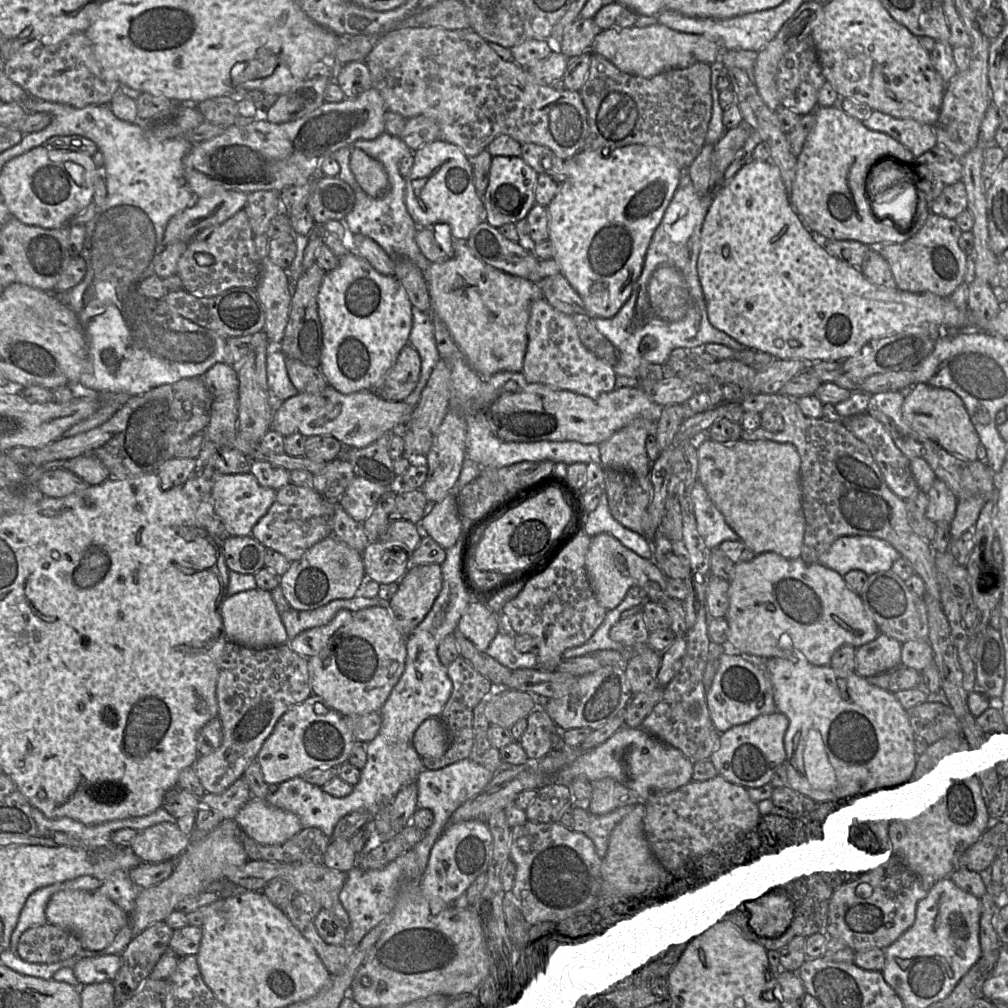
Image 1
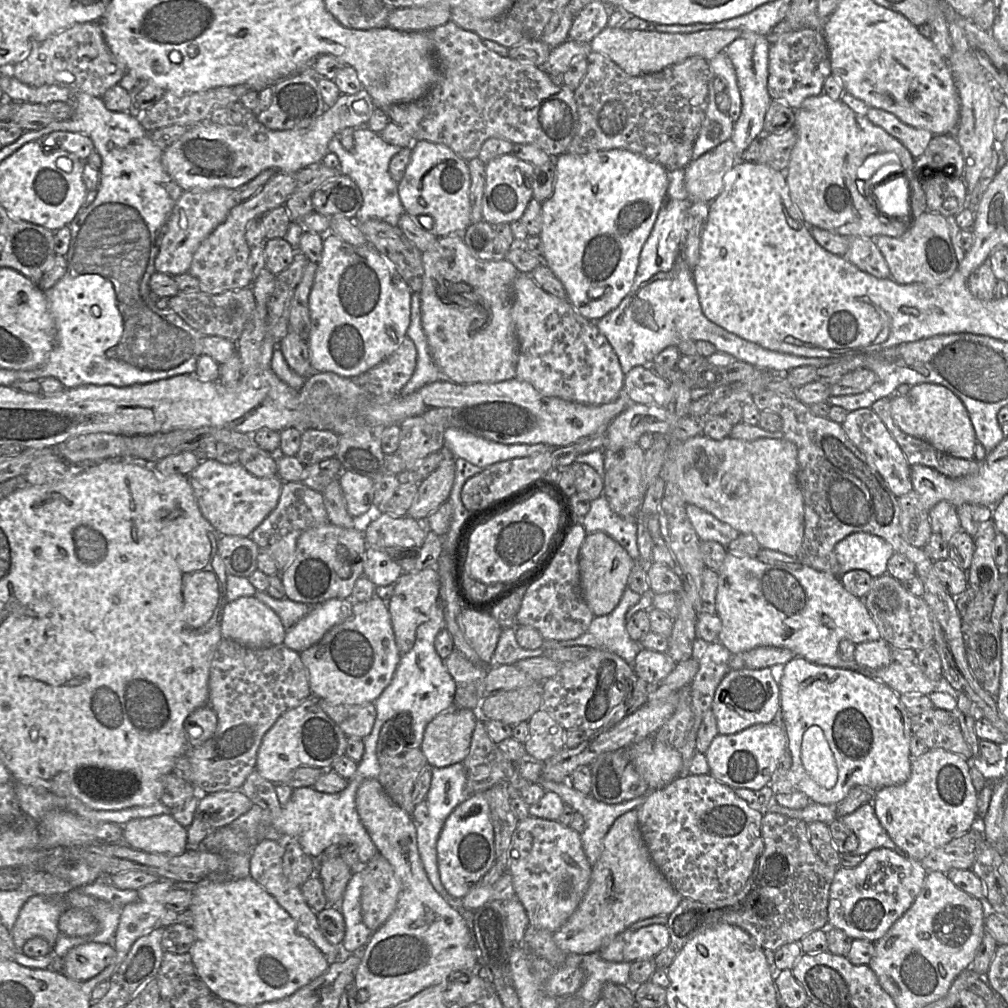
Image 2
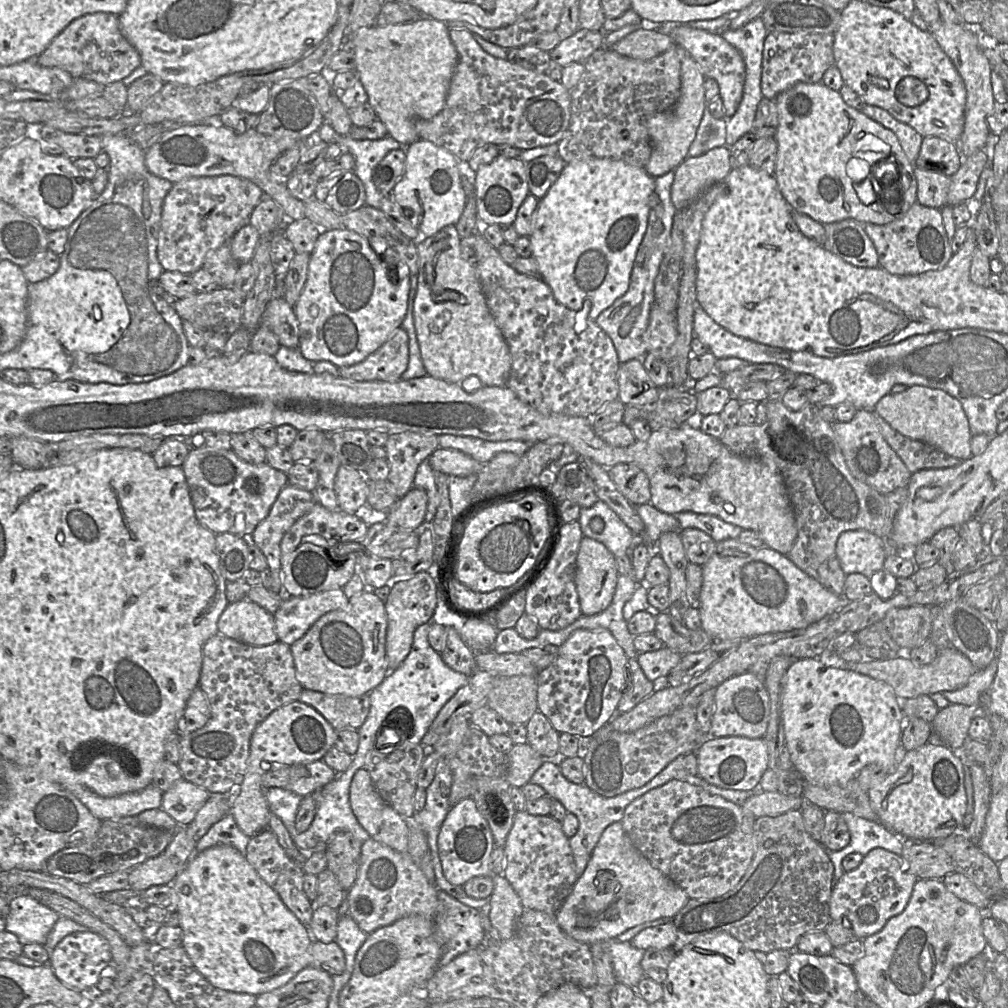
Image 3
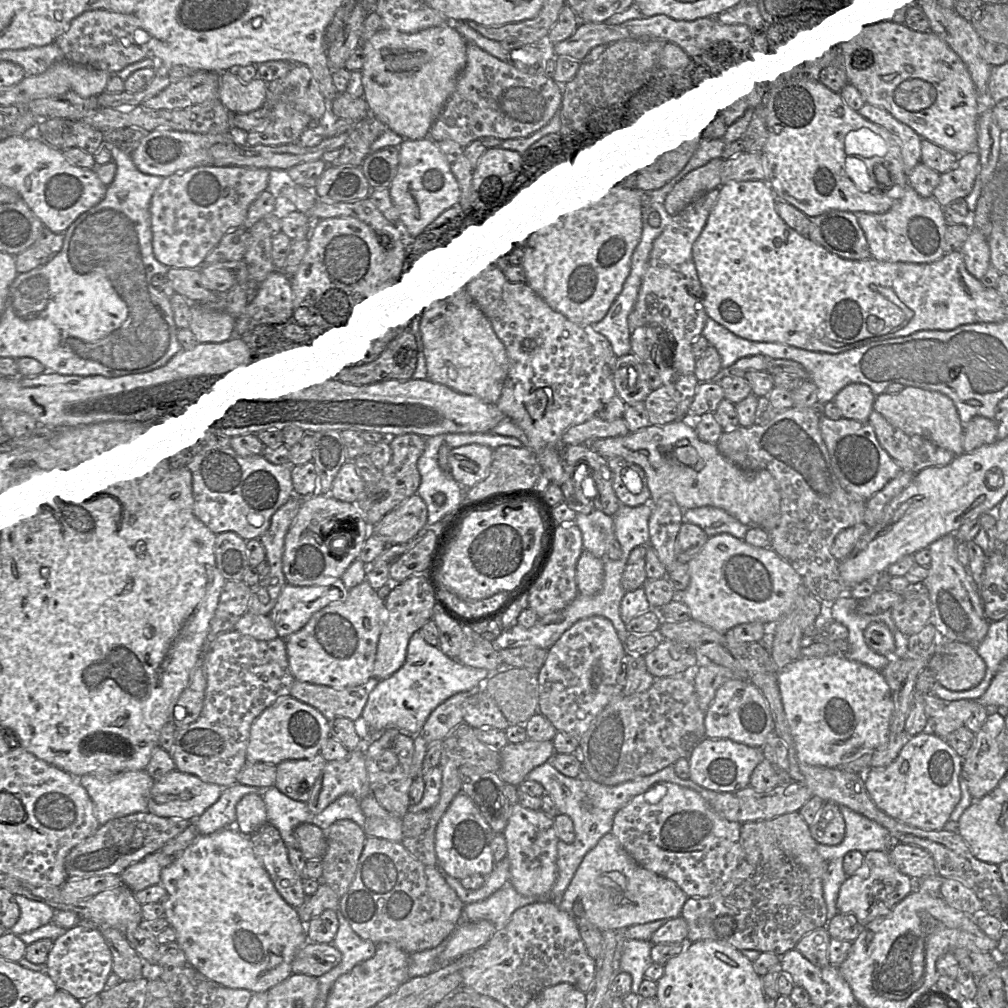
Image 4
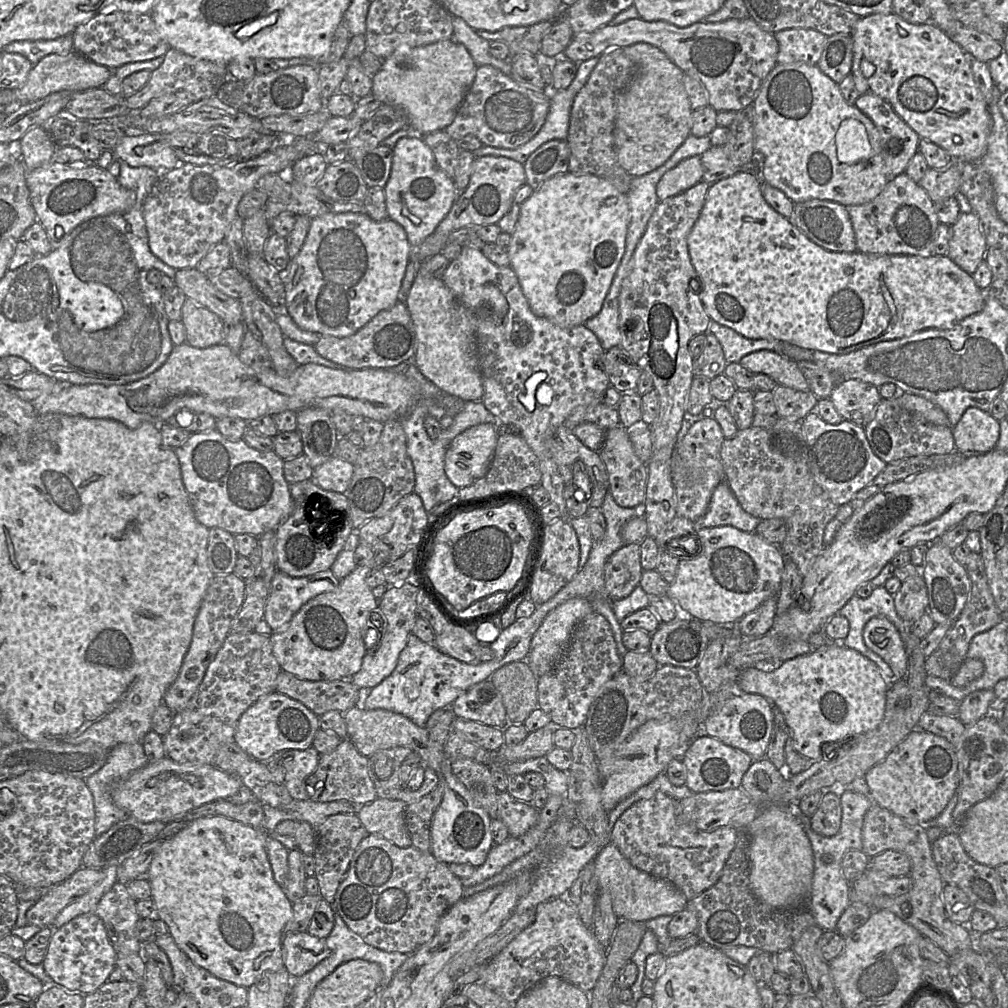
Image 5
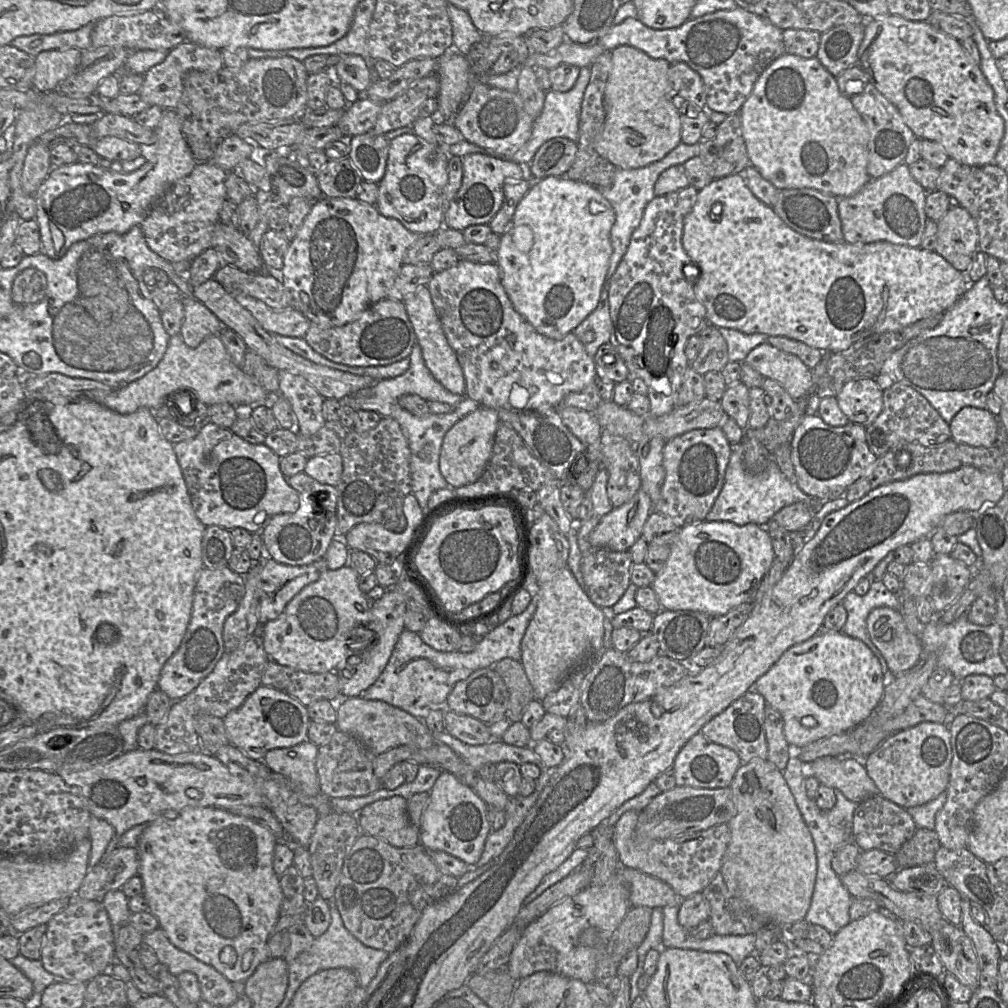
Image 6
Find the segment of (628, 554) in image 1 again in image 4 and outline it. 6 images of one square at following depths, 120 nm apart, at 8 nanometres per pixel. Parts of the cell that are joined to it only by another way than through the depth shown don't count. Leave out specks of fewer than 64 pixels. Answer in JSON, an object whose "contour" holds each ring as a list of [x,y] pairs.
{"contour":[[[583,550],[576,565],[576,584],[578,593],[594,595],[598,593],[603,584],[604,568],[601,558],[595,557],[591,552]]]}

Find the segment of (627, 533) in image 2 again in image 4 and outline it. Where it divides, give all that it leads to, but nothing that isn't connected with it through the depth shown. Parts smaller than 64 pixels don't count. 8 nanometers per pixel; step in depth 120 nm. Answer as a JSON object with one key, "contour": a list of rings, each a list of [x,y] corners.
{"contour":[[[593,509],[588,514],[577,514],[574,521],[582,534],[583,548],[597,558],[606,554],[606,535],[614,533],[612,516]]]}

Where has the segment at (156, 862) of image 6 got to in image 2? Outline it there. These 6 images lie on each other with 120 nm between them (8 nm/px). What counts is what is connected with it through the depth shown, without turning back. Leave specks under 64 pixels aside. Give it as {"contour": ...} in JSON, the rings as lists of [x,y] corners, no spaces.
{"contour":[[[251,876],[227,881],[203,879],[196,883],[196,888],[192,891],[192,895],[192,901],[188,909],[192,912],[194,918],[193,926],[191,926],[194,930],[194,942],[189,953],[192,956],[194,966],[201,979],[220,998],[240,1005],[257,1006],[262,1002],[279,1000],[293,994],[328,969],[330,963],[325,955],[299,931],[295,920],[289,913]]]}

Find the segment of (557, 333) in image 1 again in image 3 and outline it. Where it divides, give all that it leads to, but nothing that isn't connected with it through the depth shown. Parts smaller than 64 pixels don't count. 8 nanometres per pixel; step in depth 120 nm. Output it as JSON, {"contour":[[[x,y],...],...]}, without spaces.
{"contour":[[[496,248],[490,250],[489,256],[476,264],[476,271],[481,284],[482,292],[486,299],[487,306],[498,327],[500,328],[510,350],[512,365],[506,386],[513,390],[522,402],[535,408],[543,415],[564,415],[592,418],[592,416],[600,411],[607,403],[619,398],[619,387],[616,374],[619,369],[620,362],[611,338],[596,324],[596,321],[589,319],[588,312],[590,309],[590,304],[585,305],[579,311],[571,310],[560,304],[555,299],[550,287],[542,278],[530,277],[517,272],[514,268],[511,267],[511,265],[507,264],[501,258]]]}

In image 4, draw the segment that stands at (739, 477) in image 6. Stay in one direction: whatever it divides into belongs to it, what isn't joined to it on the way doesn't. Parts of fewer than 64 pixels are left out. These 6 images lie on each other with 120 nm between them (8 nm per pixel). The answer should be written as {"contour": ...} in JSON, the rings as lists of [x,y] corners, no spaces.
{"contour":[[[713,506],[684,510],[683,521],[699,526],[708,537],[727,533],[742,540],[750,528],[726,511]]]}

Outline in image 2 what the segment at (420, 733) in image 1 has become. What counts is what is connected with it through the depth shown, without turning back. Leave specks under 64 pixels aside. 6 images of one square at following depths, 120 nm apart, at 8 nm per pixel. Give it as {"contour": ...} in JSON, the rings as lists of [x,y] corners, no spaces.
{"contour":[[[451,708],[428,723],[421,751],[431,768],[462,763],[469,753],[478,710]]]}

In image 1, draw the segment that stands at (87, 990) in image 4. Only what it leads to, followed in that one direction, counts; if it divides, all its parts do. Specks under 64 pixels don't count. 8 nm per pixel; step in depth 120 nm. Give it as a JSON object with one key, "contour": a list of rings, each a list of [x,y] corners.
{"contour":[[[109,954],[98,957],[85,957],[72,968],[80,984],[110,981],[115,978],[121,967],[121,955]]]}

